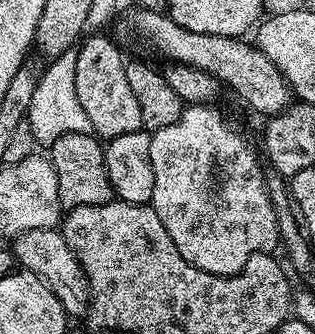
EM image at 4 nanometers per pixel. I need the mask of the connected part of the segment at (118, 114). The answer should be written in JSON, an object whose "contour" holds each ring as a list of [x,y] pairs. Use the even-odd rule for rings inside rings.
{"contour":[[[90,33],[81,40],[79,56],[76,59],[76,95],[80,99],[81,108],[84,109],[91,122],[91,132],[99,140],[109,141],[126,133],[143,130],[140,104],[136,102],[132,88],[128,86],[127,62],[127,56],[122,56],[121,49],[106,36],[106,33]]]}

